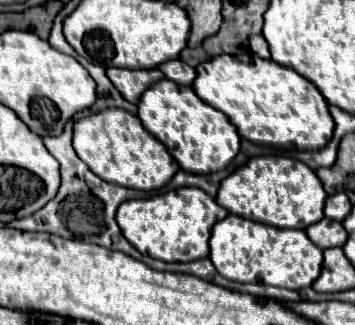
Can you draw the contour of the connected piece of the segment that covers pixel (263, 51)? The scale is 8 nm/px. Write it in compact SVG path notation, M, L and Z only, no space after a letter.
M251 35L249 37L249 43L251 43L251 51L263 59L271 59L271 53L269 53L269 45L265 41L263 35Z

